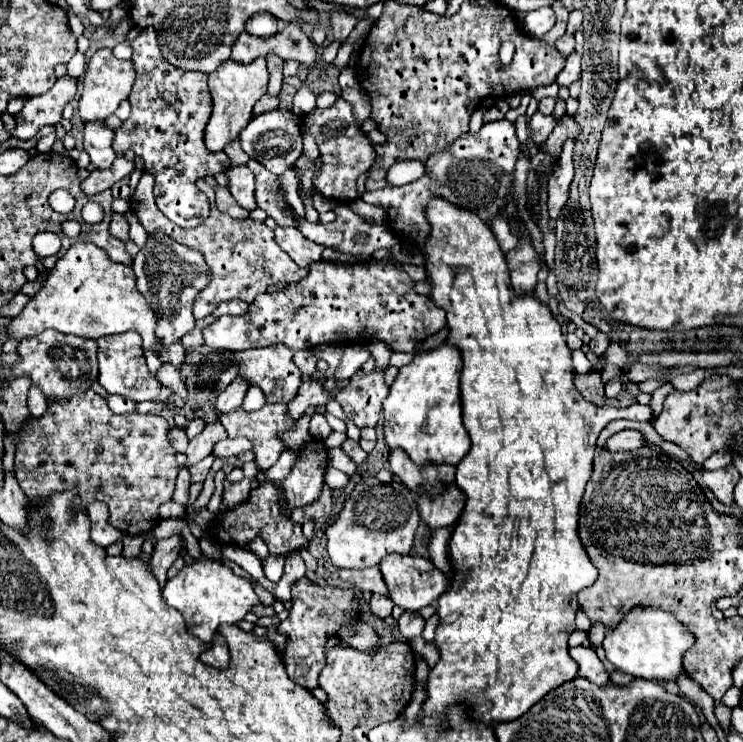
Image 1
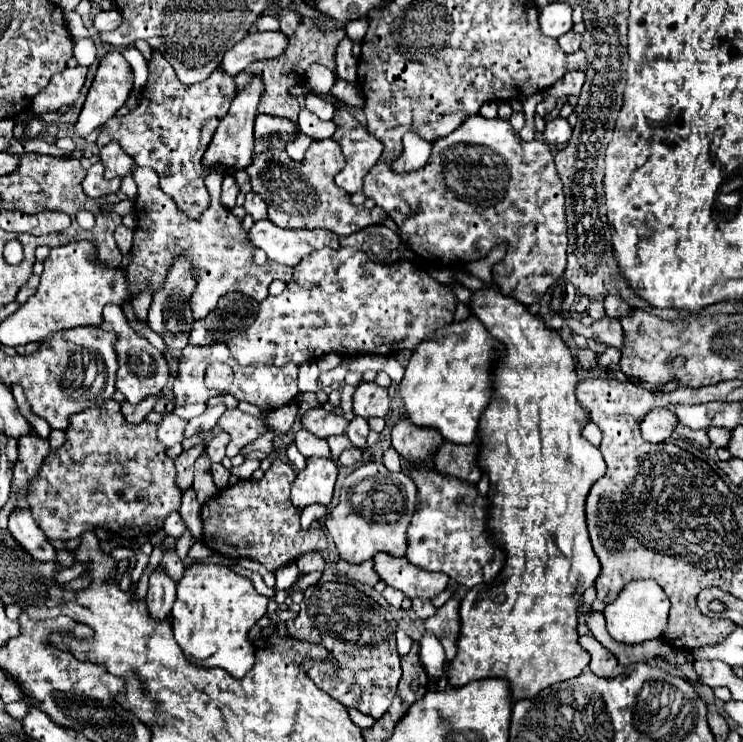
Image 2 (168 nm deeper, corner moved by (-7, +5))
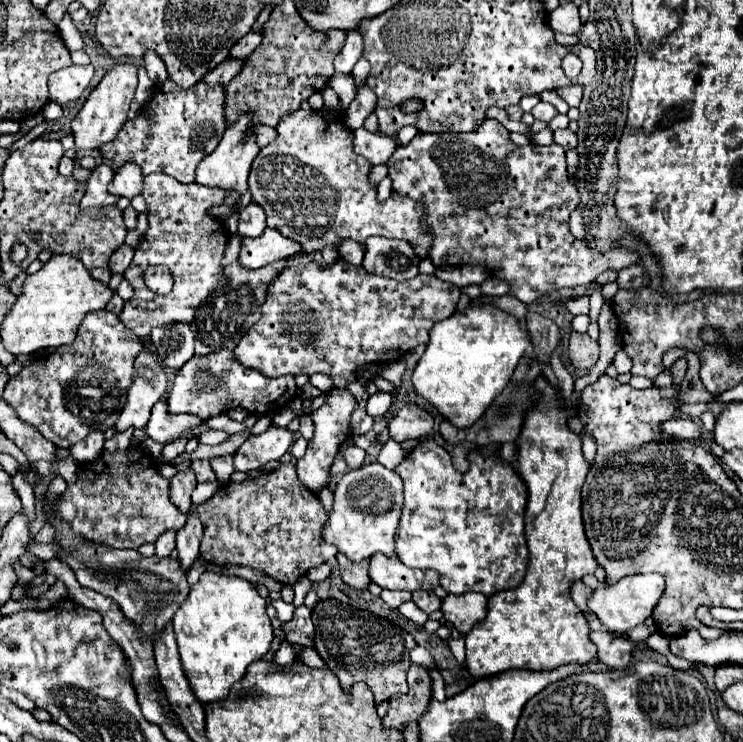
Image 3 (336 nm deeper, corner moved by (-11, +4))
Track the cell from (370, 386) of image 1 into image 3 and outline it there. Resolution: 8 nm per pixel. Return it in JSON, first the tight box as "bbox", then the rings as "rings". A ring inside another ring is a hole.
{"bbox":[366,392,391,417],"rings":[[[375,392],[369,396],[366,404],[366,412],[372,417],[382,417],[391,406],[391,394],[389,392]]]}

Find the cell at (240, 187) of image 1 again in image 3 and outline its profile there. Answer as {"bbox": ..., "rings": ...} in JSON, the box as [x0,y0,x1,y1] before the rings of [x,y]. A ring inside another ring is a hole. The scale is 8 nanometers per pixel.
{"bbox":[237,202,267,238],"rings":[[[251,202],[239,214],[239,230],[237,230],[237,234],[247,236],[247,238],[257,238],[257,236],[263,234],[265,226],[267,226],[265,224],[265,212],[255,202]]]}

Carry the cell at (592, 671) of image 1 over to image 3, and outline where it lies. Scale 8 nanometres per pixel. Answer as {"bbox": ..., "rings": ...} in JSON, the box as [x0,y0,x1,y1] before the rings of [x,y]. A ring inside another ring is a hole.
{"bbox":[591,630,633,670],"rings":[[[607,630],[591,632],[591,640],[597,646],[597,656],[601,662],[615,670],[623,670],[629,666],[631,656],[633,656],[633,642],[625,640],[619,634],[611,634]]]}

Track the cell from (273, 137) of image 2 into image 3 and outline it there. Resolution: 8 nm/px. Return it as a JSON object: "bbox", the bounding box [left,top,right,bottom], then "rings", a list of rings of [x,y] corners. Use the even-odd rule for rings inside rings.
{"bbox":[251,124,277,148],"rings":[[[263,124],[253,126],[251,134],[255,134],[255,138],[257,138],[257,146],[259,146],[259,148],[267,146],[267,144],[269,144],[269,142],[273,142],[273,140],[275,140],[275,136],[277,136],[275,128],[269,128],[269,126],[263,126]]]}

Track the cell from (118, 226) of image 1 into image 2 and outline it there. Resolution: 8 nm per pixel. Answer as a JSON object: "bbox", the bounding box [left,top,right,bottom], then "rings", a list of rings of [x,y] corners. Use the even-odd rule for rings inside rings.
{"bbox":[115,223,133,255],"rings":[[[121,223],[121,225],[115,229],[115,241],[119,243],[119,247],[121,247],[121,253],[123,253],[123,255],[131,249],[131,239],[133,239],[133,229]]]}

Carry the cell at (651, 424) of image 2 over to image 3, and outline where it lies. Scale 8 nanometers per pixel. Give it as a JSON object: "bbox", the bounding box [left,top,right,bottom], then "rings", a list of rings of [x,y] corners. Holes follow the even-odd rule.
{"bbox":[661,418,701,440],"rings":[[[671,418],[665,424],[661,424],[661,430],[669,436],[683,438],[683,440],[697,440],[701,438],[699,426],[691,418]]]}

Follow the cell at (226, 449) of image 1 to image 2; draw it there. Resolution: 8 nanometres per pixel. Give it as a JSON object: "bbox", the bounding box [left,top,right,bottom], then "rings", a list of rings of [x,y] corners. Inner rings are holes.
{"bbox":[207,431,231,463],"rings":[[[225,431],[217,433],[217,435],[209,441],[207,455],[209,455],[209,459],[211,459],[213,463],[221,463],[221,461],[223,461],[223,457],[225,457],[225,449],[227,449],[229,441],[231,441],[231,439],[225,435]]]}

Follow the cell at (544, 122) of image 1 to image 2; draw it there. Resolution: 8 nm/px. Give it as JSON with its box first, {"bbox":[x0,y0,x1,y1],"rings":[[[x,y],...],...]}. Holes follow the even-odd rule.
{"bbox":[543,117,571,145],"rings":[[[557,117],[545,123],[545,131],[543,131],[543,139],[549,145],[561,145],[567,143],[571,137],[571,125],[567,123],[567,119]]]}

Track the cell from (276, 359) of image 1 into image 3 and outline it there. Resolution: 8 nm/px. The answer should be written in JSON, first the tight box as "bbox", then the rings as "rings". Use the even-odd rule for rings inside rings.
{"bbox":[167,350,297,422],"rings":[[[229,350],[207,354],[207,356],[193,356],[175,376],[173,388],[167,398],[167,406],[171,414],[195,414],[203,422],[221,412],[231,408],[243,406],[251,414],[267,414],[273,416],[281,406],[297,396],[297,386],[293,376],[279,376],[279,378],[265,378],[255,370],[241,366],[235,358],[229,358]]]}

